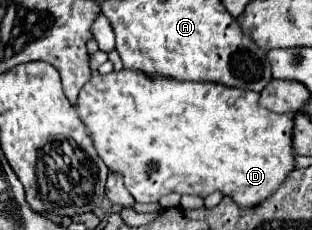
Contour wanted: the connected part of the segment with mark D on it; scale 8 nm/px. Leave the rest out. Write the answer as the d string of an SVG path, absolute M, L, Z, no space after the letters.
M136 70L92 76L80 90L76 112L88 128L94 148L104 164L124 176L132 198L142 204L158 202L164 194L192 194L206 198L220 190L240 208L256 208L266 202L294 170L292 150L294 118L276 114L258 104L256 92L242 92L210 82L178 82L172 78L148 78Z

